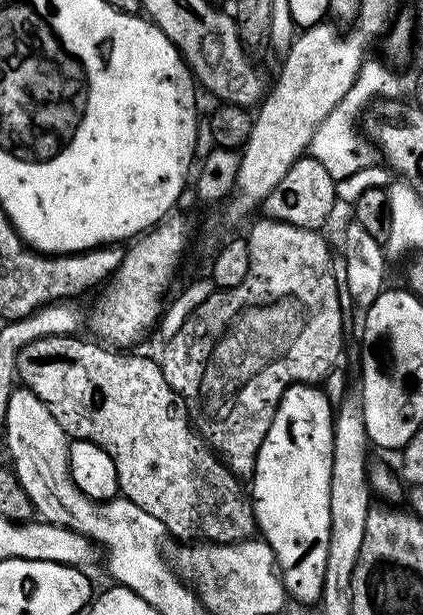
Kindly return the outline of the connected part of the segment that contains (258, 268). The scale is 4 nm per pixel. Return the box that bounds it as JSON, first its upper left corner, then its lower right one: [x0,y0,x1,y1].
[194,216,342,332]

